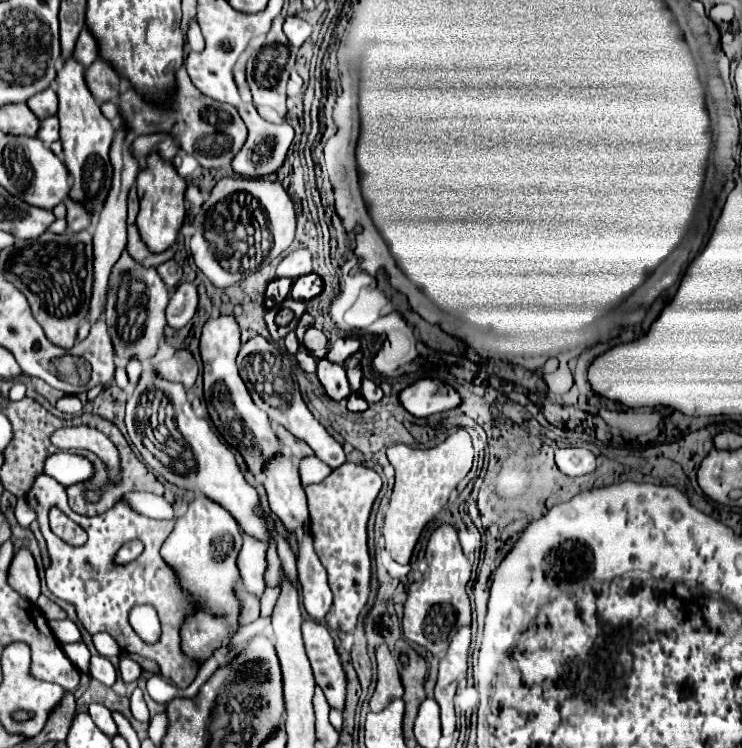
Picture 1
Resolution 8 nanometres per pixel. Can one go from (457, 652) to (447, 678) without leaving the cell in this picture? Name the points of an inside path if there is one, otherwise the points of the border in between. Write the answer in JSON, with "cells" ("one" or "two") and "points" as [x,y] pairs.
{"cells":"one","points":[[455,667]]}

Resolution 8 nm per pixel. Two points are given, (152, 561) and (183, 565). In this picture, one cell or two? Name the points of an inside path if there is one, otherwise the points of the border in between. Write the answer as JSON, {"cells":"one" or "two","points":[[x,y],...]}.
{"cells":"two","points":[[175,525],[170,536],[164,541],[160,553],[164,561],[177,573],[181,586],[192,593],[197,603]]}

